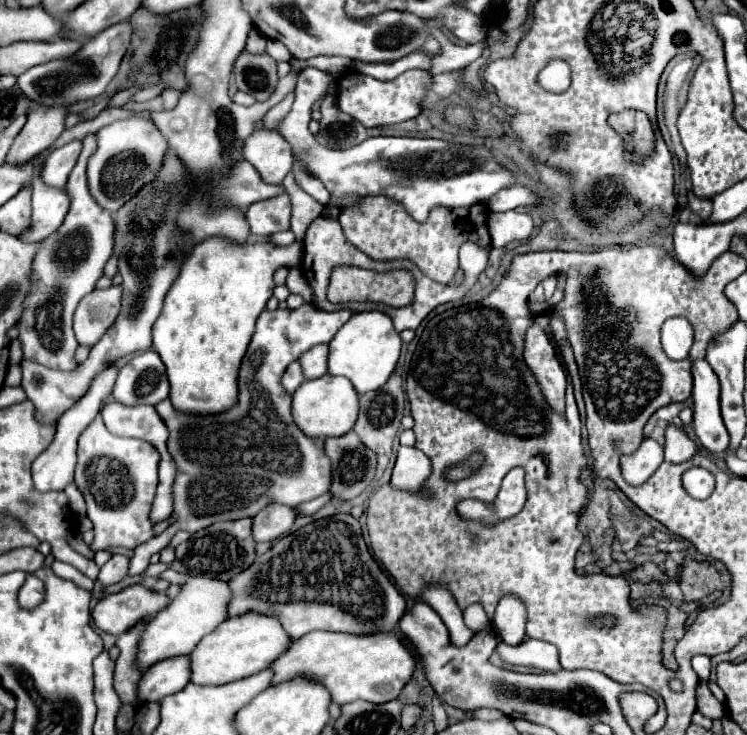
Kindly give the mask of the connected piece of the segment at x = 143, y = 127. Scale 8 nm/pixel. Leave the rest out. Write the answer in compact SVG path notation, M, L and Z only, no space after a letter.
M140 117L114 121L102 127L96 133L96 141L98 147L88 159L88 187L90 195L94 195L94 201L98 201L102 209L114 213L122 207L122 203L130 201L140 187L154 179L168 151L168 143L154 123Z

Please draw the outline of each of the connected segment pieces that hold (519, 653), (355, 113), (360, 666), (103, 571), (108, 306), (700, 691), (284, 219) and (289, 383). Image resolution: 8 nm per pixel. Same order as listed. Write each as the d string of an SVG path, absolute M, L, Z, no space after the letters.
M526 639L524 643L510 647L504 641L496 645L496 651L504 663L510 665L526 665L526 667L536 667L544 673L554 673L560 669L558 665L558 649L552 643L546 641L536 641L536 639Z
M422 69L406 71L392 81L370 79L368 76L354 72L352 77L340 77L338 80L338 107L348 115L352 115L364 127L384 127L384 125L408 121L420 113L420 101L424 97L430 79L432 75Z
M314 631L296 639L288 645L288 649L270 665L274 677L272 685L296 679L298 675L306 675L308 679L324 685L332 701L338 705L346 705L352 701L370 701L370 703L386 703L400 697L400 691L410 681L414 671L414 657L408 647L394 635L348 635L348 633L328 633Z
M112 555L112 559L100 567L96 581L100 581L102 585L120 583L126 577L126 571L128 571L128 557Z
M108 287L104 291L96 289L80 301L80 305L74 313L74 333L76 333L76 339L80 345L92 347L106 333L106 329L114 323L118 311L120 311L120 295L122 295L120 287Z
M700 681L696 687L696 707L704 717L724 717L724 705L712 695L708 681Z
M282 193L274 199L266 199L250 205L246 211L246 219L250 223L252 233L270 237L278 231L290 229L290 213L292 213L290 195Z
M298 361L290 363L288 369L286 369L284 375L282 375L282 387L292 395L292 393L300 387L302 381L304 381L304 375L302 375L302 371L300 371L300 363L298 363Z

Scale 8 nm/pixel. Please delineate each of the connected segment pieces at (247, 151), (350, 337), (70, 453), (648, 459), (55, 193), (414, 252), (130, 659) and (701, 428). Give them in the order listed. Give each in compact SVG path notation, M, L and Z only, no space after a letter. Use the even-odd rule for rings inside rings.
M258 129L246 139L242 147L244 159L254 165L262 181L268 185L280 185L292 169L292 149L286 139L274 129Z
M368 311L352 315L352 319L344 323L344 327L340 327L328 347L328 373L346 377L354 385L356 393L364 395L366 391L376 391L388 381L400 357L402 339L394 331L392 319L388 315L380 311Z
M112 365L106 371L102 371L100 375L96 375L96 379L92 381L92 385L88 389L88 393L72 409L68 409L66 415L62 415L62 419L56 425L54 441L32 463L32 481L34 481L34 489L36 491L40 491L40 493L46 493L46 491L64 491L64 487L68 483L72 483L72 479L74 479L74 465L76 465L76 441L78 441L80 433L88 427L88 423L100 413L100 409L104 405L104 399L110 395L110 391L114 387L116 373L118 371Z
M644 439L640 449L630 455L622 457L622 473L628 483L644 483L664 461L664 447L654 439Z
M39 167L35 168L35 176L32 181L32 217L30 227L18 235L26 243L36 243L46 239L50 233L54 233L62 219L68 213L70 197L66 195L66 189L54 189L46 187L38 175Z
M378 195L378 197L364 197L360 205L354 209L344 209L338 221L342 225L346 239L350 239L356 249L364 249L366 255L374 255L374 259L410 259L420 267L424 275L428 275L438 283L452 281L459 268L460 243L476 239L484 247L490 245L488 211L483 203L460 208L436 207L432 209L426 223L418 223L406 211L402 211L400 203ZM473 231L475 237L471 237Z
M144 623L136 625L134 629L130 629L128 633L120 635L116 645L120 647L120 657L116 659L116 671L114 671L114 689L118 693L118 697L124 703L132 703L136 697L136 685L142 677L142 673L138 673L134 669L134 653L136 653L136 643L138 643L138 635L144 631Z
M694 361L692 377L694 377L692 431L696 433L698 443L706 451L710 451L712 455L718 455L730 443L728 431L726 431L726 427L722 423L722 415L720 415L718 377L714 375L712 367L706 361Z

